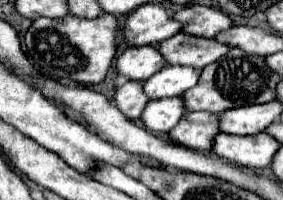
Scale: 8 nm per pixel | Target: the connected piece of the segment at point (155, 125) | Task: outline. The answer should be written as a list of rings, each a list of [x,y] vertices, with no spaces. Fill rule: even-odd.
[[[169,97],[163,101],[149,101],[141,113],[141,121],[147,131],[167,133],[179,123],[183,113],[185,109],[181,97]]]

